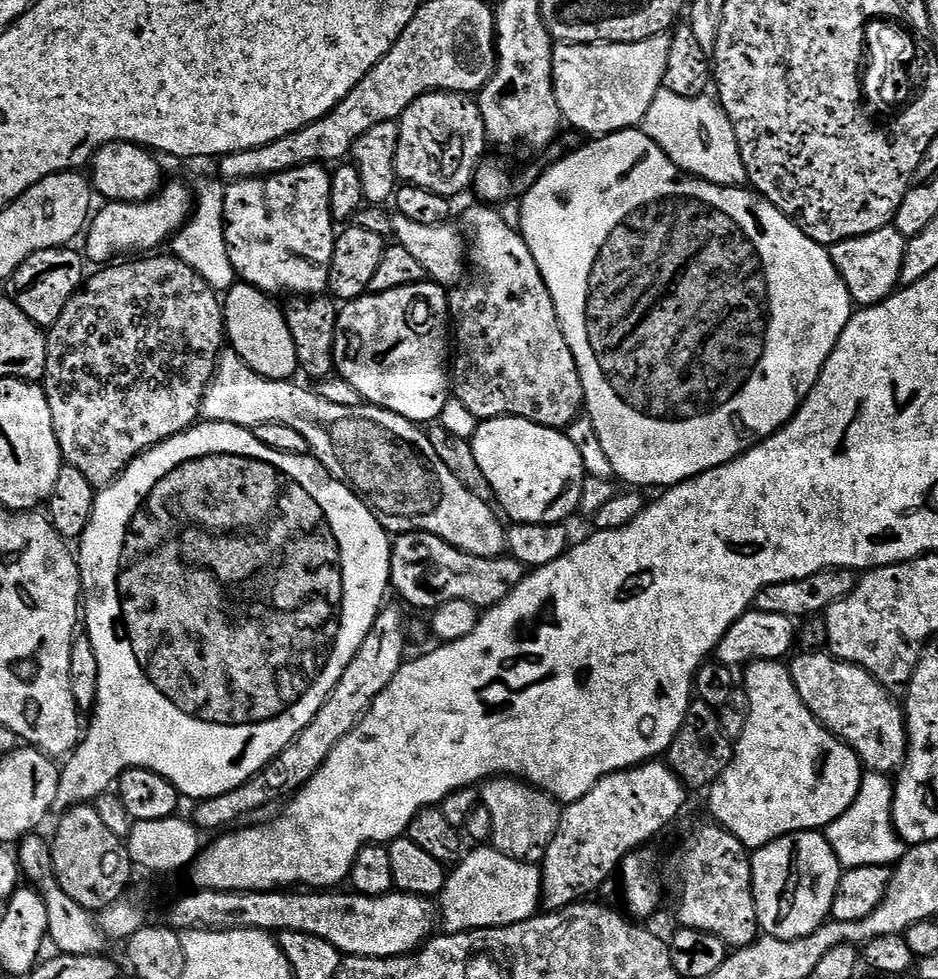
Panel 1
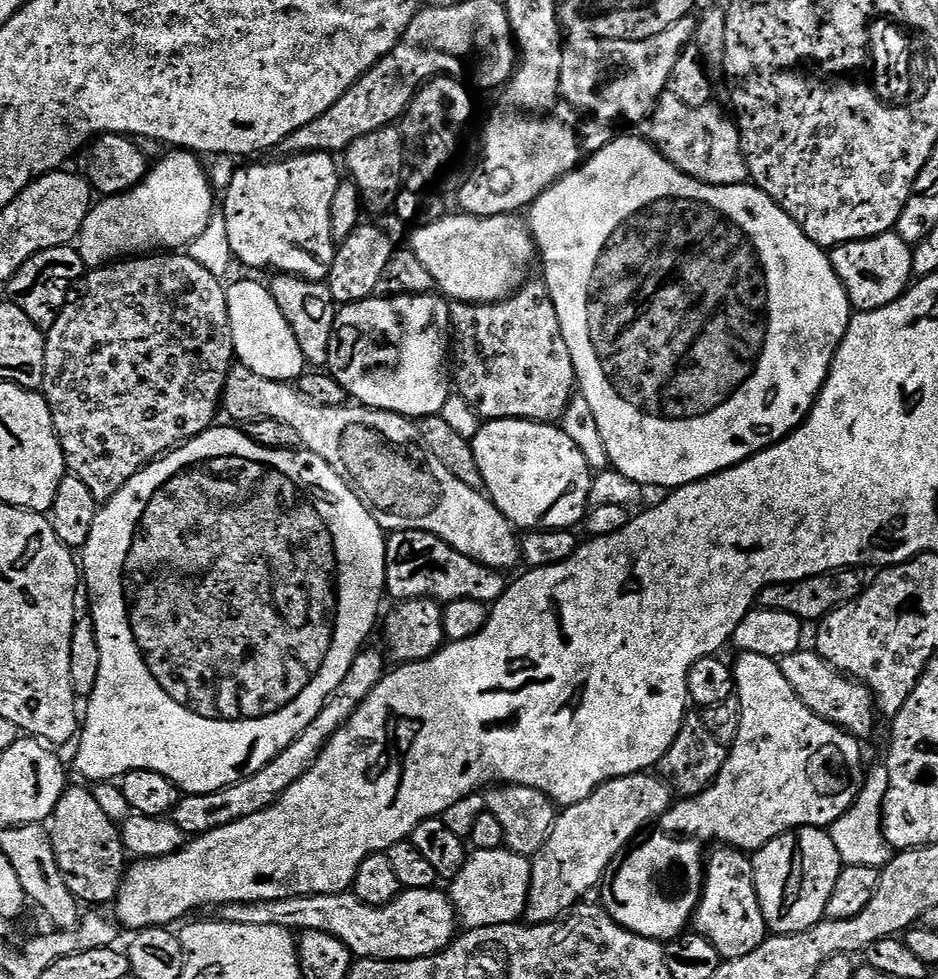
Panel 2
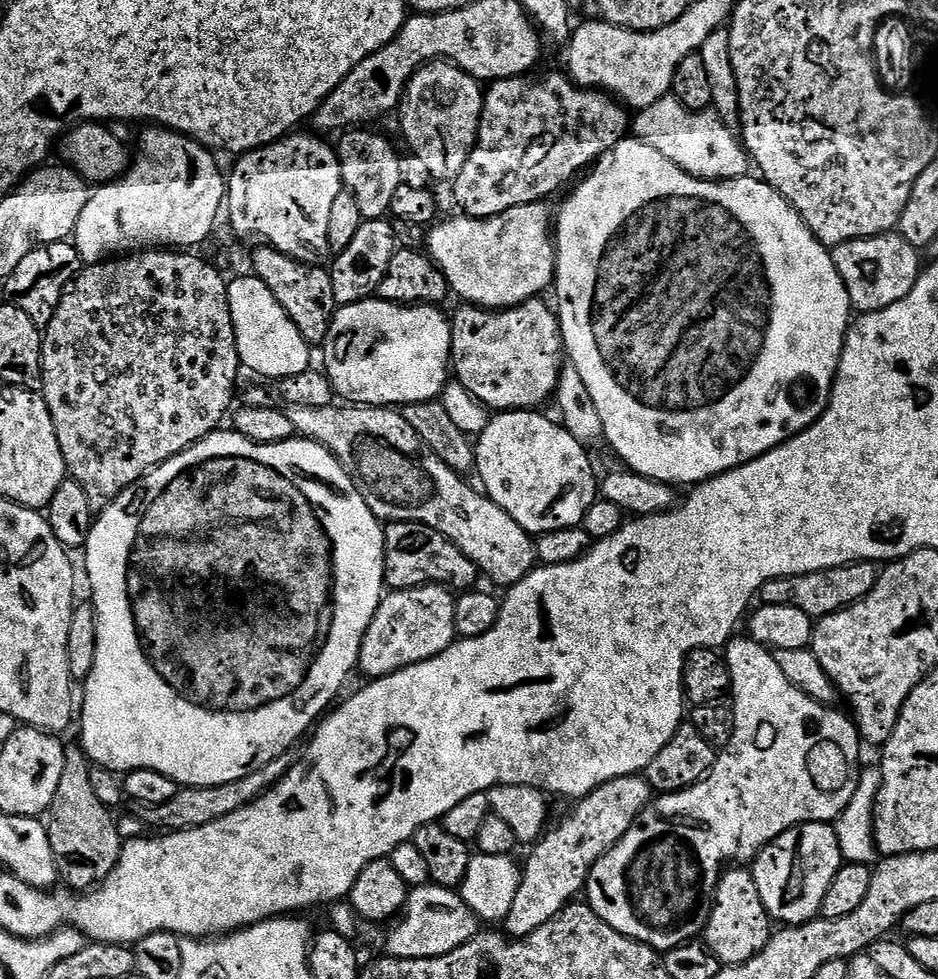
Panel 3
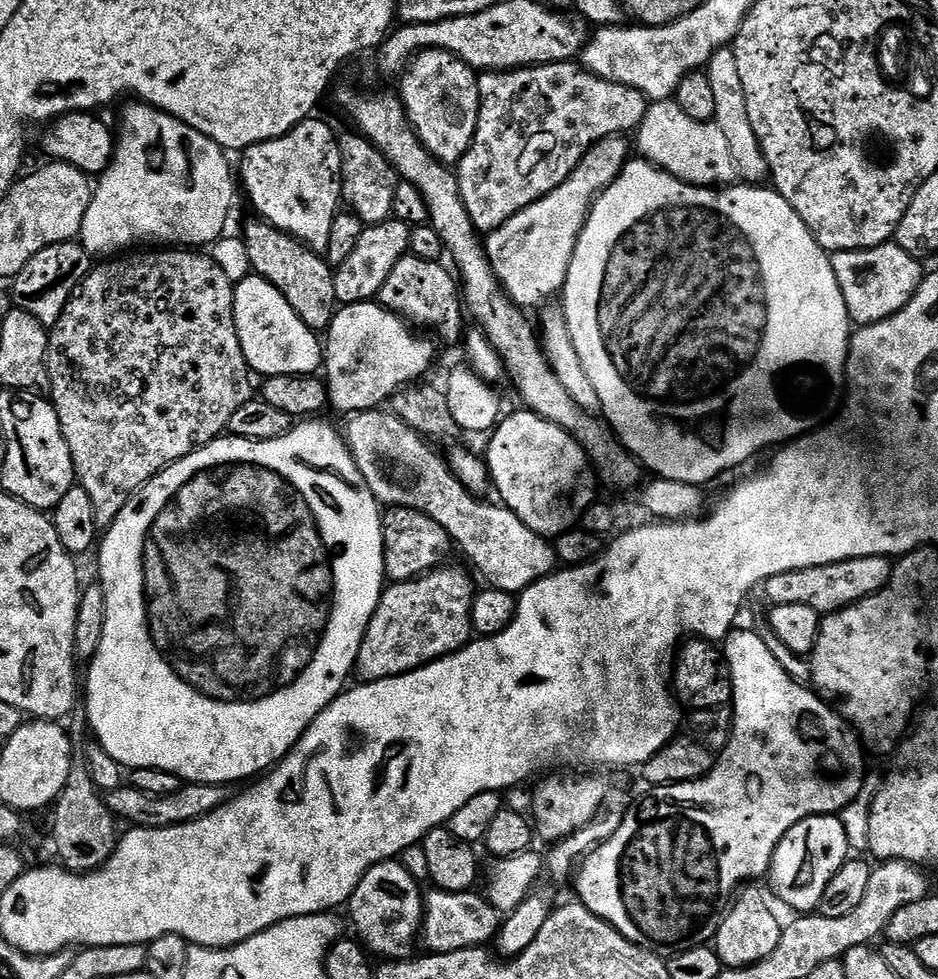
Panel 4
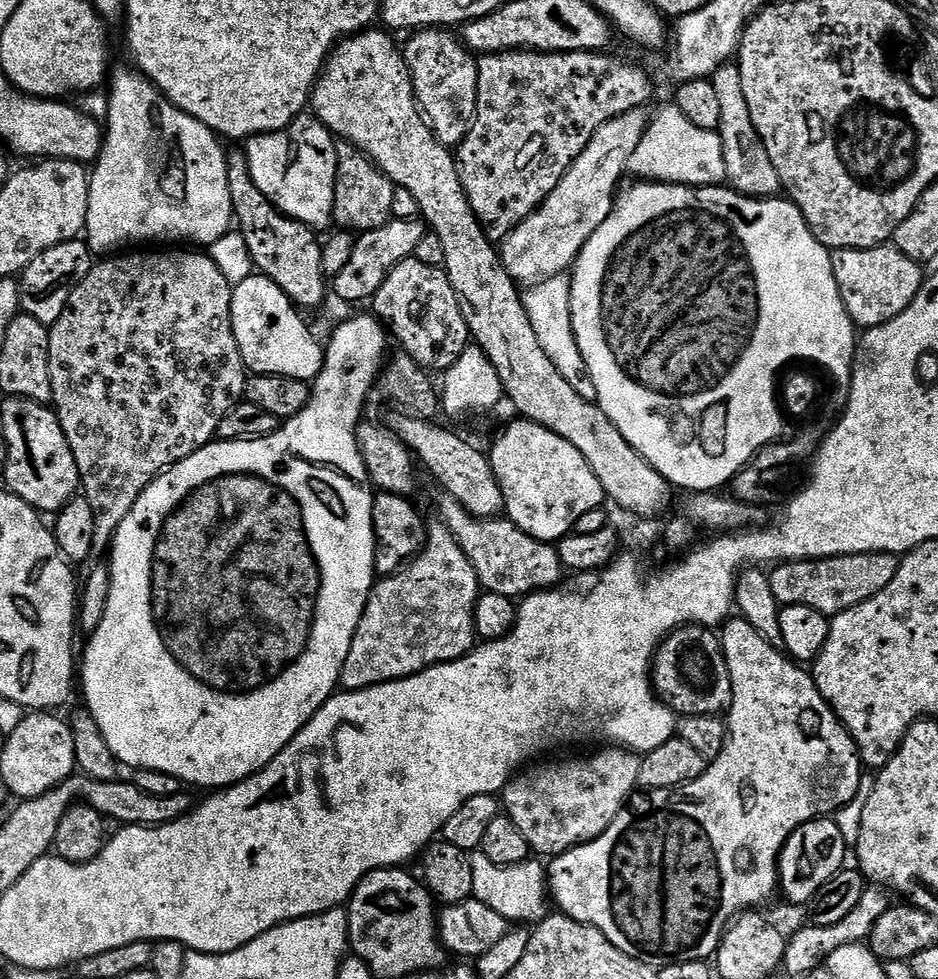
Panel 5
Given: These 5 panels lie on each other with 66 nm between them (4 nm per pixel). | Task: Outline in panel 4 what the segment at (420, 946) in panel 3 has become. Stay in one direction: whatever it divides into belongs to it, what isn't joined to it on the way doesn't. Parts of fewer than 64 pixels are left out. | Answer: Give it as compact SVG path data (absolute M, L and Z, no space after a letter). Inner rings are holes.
M429 891L424 896L424 917L422 919L422 944L429 953L441 956L467 948L479 948L495 941L502 923L501 913L497 912L487 899L471 892Z

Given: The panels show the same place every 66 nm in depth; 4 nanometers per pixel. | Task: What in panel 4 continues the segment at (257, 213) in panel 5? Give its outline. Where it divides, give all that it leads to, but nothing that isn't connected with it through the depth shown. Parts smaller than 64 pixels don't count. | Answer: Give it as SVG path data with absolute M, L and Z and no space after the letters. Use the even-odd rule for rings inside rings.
M252 218L242 231L246 254L250 254L252 272L270 282L294 306L294 314L306 322L313 332L323 333L332 325L332 317L338 308L334 294L334 275L327 259L321 253L312 251L307 244L302 244L292 236L287 236L273 224L265 220Z

